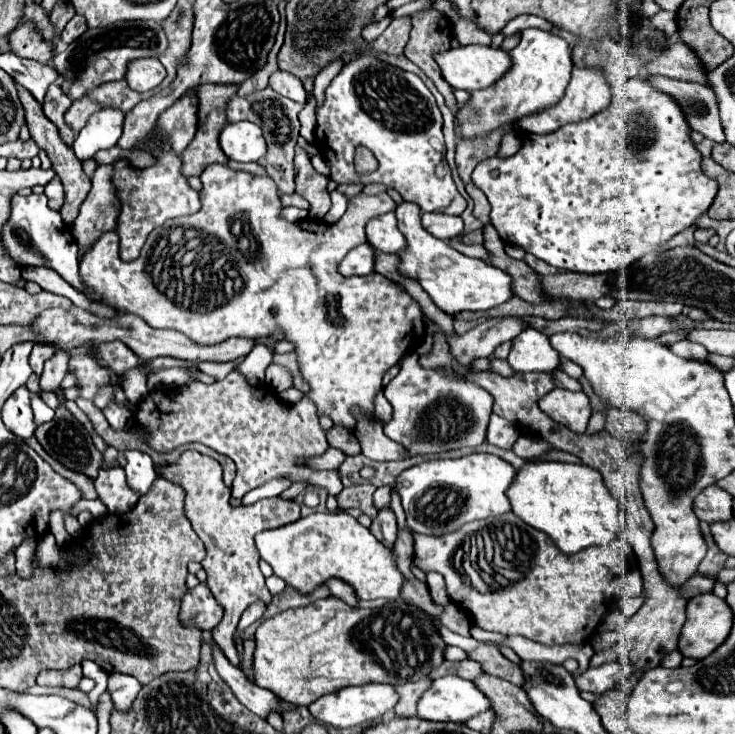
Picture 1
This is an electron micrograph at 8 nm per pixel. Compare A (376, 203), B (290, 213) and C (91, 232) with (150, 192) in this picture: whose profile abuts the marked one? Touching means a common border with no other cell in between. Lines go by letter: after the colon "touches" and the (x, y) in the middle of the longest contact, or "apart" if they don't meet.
A: touches (151, 231)
B: apart
C: touches (114, 181)

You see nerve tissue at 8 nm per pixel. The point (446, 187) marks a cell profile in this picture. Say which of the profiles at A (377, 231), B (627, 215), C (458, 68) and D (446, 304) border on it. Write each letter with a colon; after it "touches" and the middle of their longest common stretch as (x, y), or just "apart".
A: apart
B: apart
C: apart
D: touches (415, 203)

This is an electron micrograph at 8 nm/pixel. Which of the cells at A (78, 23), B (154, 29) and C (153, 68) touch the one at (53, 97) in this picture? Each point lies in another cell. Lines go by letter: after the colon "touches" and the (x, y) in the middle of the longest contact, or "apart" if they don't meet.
A: apart
B: touches (63, 91)
C: apart

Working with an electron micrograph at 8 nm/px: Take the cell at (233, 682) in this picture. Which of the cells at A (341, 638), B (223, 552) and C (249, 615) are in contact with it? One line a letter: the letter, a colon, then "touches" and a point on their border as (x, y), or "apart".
A: touches (263, 687)
B: touches (223, 652)
C: apart

